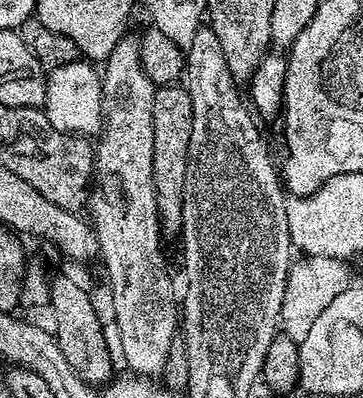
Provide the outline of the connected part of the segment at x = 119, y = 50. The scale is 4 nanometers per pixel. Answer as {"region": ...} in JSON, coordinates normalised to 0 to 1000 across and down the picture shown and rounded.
{"region":[[[350,88],[309,118],[309,138],[287,158],[281,198],[281,322],[267,337],[259,364],[259,452],[253,472],[242,487],[242,553],[259,570],[259,588],[270,595],[270,631],[275,656],[292,663],[292,686],[303,693],[303,726],[314,734],[314,817],[325,824],[325,867],[336,874],[336,897],[347,905],[347,917],[361,940],[388,942],[405,952],[424,952],[444,940],[452,912],[463,902],[463,882],[485,864],[485,849],[496,837],[496,756],[479,746],[479,716],[468,709],[468,696],[455,686],[455,666],[446,661],[446,606],[452,588],[446,560],[435,553],[435,513],[430,510],[430,460],[419,450],[419,299],[421,299],[421,244],[430,214],[413,204],[399,183],[399,171],[388,158],[388,128],[383,123],[383,95]]]}

